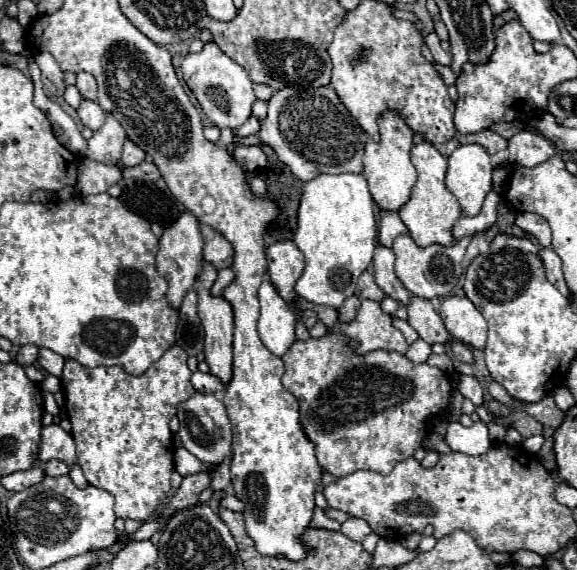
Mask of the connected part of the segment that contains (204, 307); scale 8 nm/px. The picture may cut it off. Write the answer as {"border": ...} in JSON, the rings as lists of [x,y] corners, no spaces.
{"border":[[[203,261],[203,269],[195,287],[199,295],[199,317],[205,327],[205,361],[209,363],[213,375],[217,375],[223,383],[229,383],[233,373],[233,309],[231,303],[225,301],[223,297],[211,295],[211,287],[215,279],[217,279],[217,269],[211,267],[211,263]]]}

